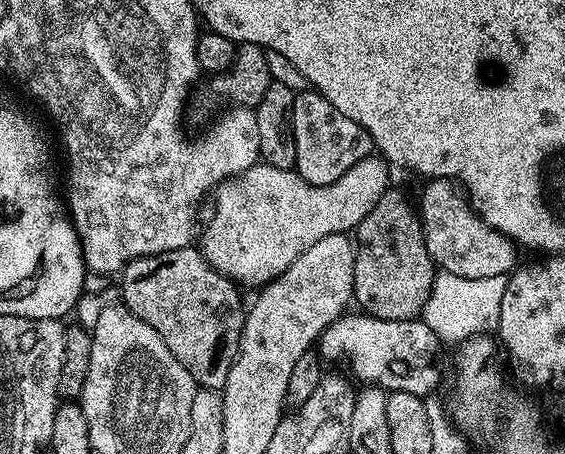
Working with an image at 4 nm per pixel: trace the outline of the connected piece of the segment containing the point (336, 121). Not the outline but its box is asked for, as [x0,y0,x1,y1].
[289,87,374,185]

